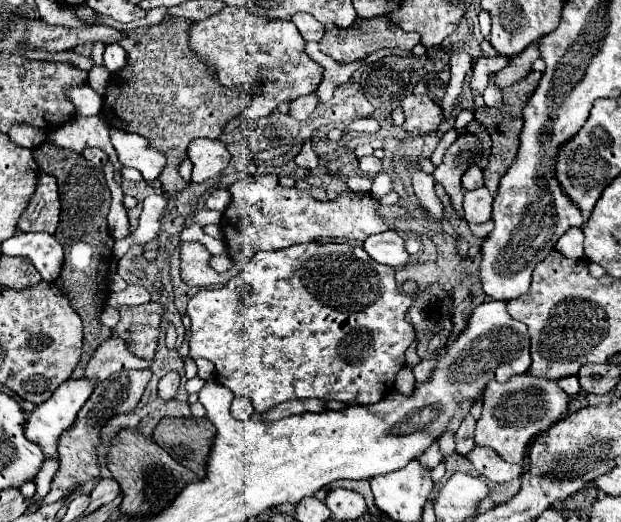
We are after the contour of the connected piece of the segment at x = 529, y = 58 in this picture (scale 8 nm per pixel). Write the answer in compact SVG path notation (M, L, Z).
M532 43L520 55L516 55L514 59L510 59L510 63L504 69L500 69L498 73L494 73L494 85L502 91L502 89L506 89L506 85L512 85L514 81L520 81L520 77L526 77L532 71L532 63L538 57L540 57L540 51Z

